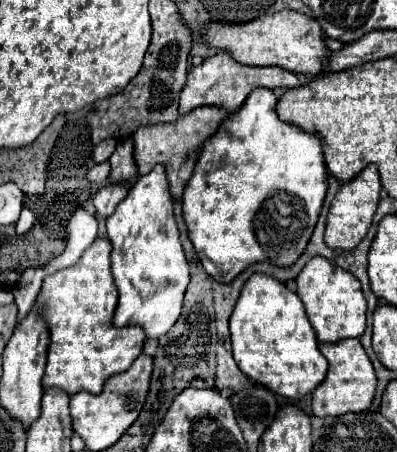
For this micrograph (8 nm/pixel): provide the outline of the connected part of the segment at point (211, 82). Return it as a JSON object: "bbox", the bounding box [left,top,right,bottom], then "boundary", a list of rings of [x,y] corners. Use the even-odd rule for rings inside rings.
{"bbox":[179,50,301,114],"boundary":[[[221,50],[209,58],[203,60],[203,64],[199,66],[193,66],[189,70],[189,76],[187,76],[187,84],[185,88],[181,90],[181,100],[179,100],[179,112],[181,114],[187,114],[199,106],[205,106],[205,104],[217,104],[221,108],[225,108],[227,112],[235,112],[239,106],[243,106],[243,102],[247,100],[247,96],[255,90],[255,88],[269,88],[269,90],[275,90],[275,88],[297,88],[301,86],[301,78],[289,70],[283,70],[279,66],[245,66],[245,64],[239,64],[231,58],[229,52]]]}

